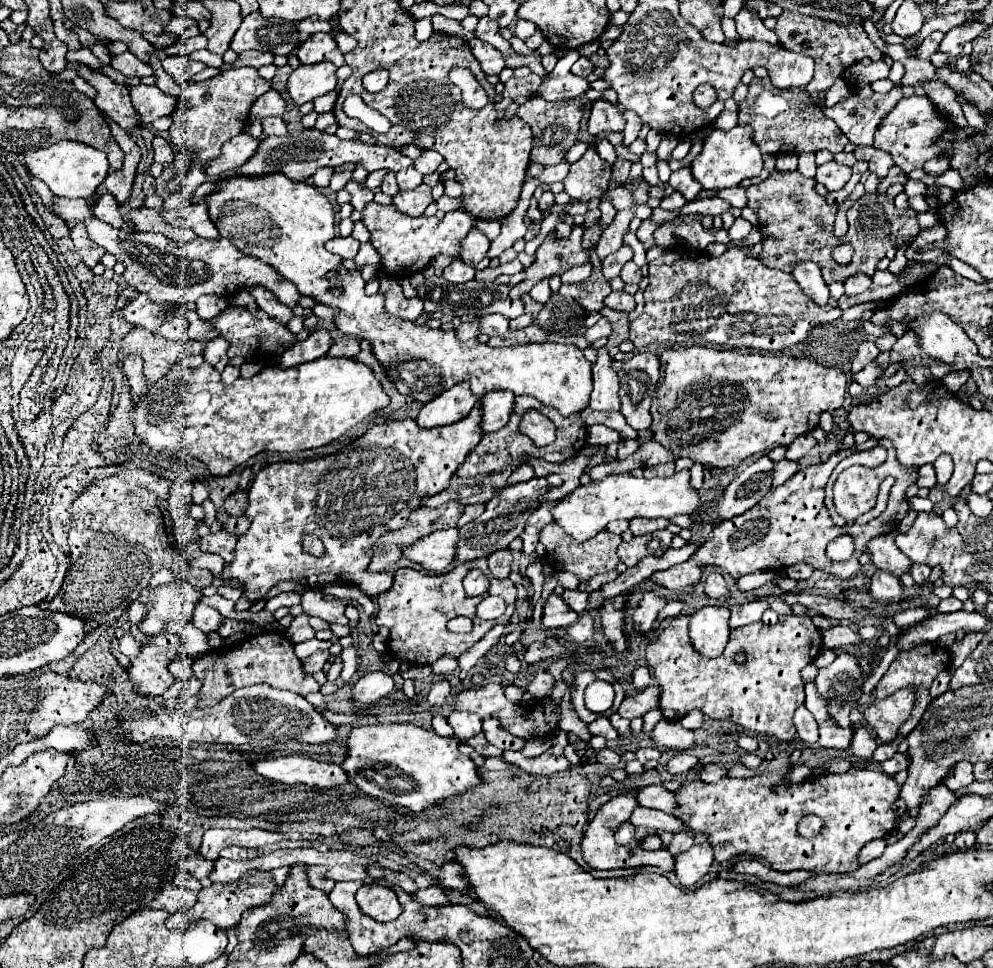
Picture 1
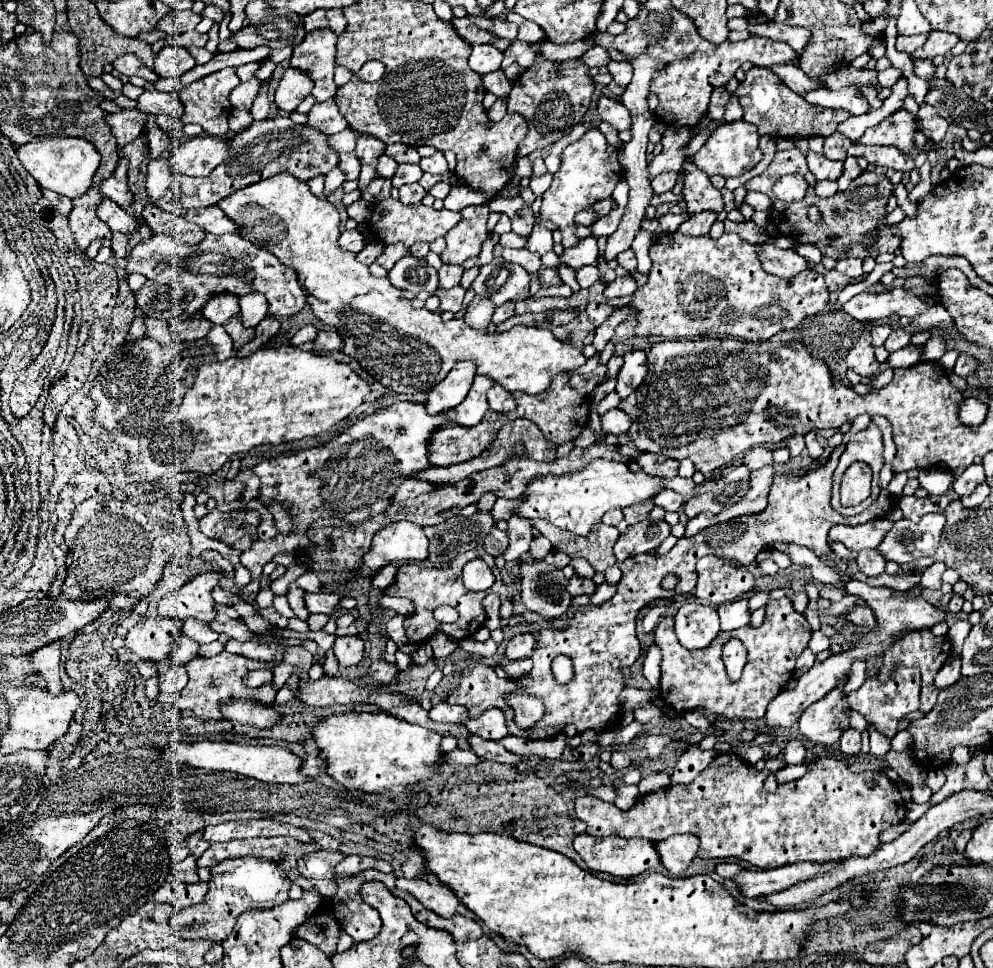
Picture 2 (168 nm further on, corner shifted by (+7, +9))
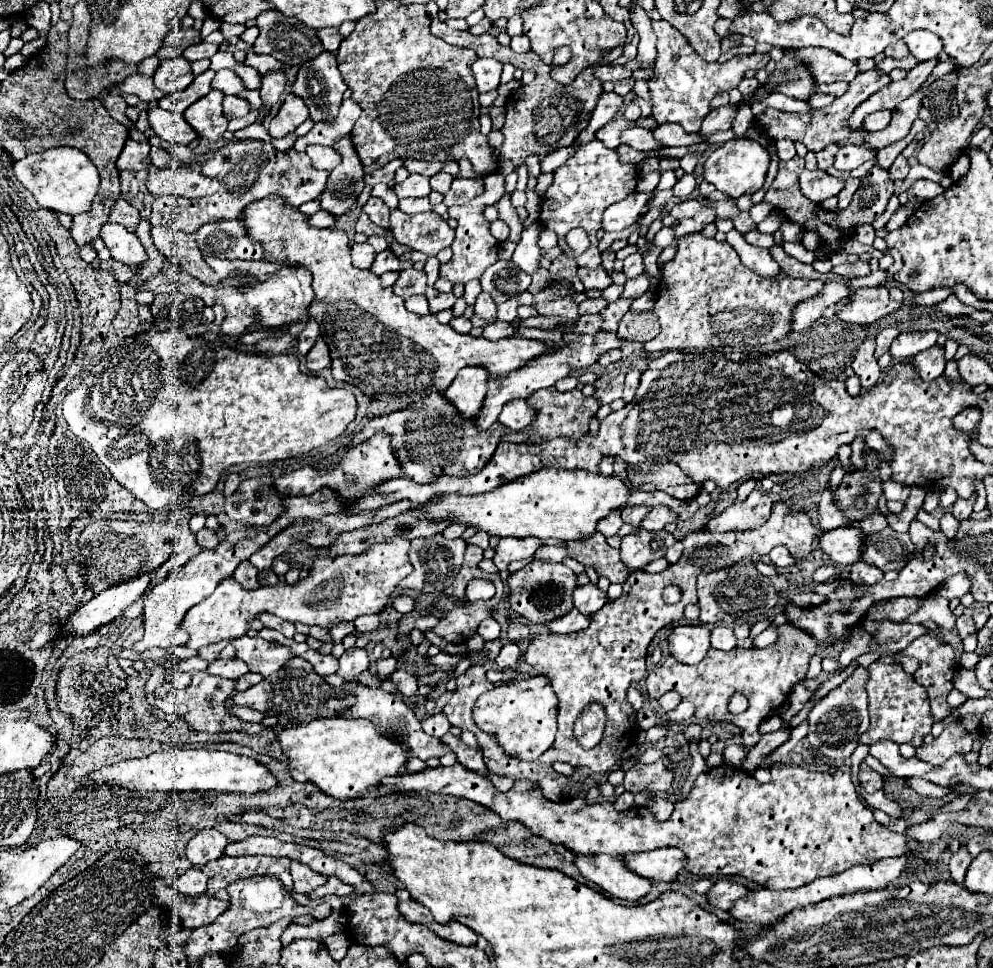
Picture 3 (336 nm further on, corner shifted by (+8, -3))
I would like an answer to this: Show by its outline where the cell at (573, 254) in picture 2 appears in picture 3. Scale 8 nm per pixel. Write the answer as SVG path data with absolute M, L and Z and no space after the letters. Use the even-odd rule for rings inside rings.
M580 267L578 277L580 277L580 281L584 283L586 289L604 289L604 287L608 287L612 283L610 275L606 275L606 271L602 267L596 267L596 269Z

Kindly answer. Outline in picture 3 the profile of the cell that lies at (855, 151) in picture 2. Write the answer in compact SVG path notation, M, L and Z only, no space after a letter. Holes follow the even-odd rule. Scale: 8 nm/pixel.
M918 179L912 187L910 187L910 193L912 195L916 195L916 197L920 197L920 199L932 199L932 197L936 197L936 195L940 195L944 191L944 187L940 185L940 183L934 183L934 181L930 181L930 179Z

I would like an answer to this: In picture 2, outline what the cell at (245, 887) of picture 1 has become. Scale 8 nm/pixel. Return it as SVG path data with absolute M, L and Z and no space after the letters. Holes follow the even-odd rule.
M241 857L237 861L223 861L213 867L213 877L209 881L211 891L207 899L199 905L199 939L221 943L235 927L237 917L249 909L273 909L289 899L291 881L285 871L267 859Z

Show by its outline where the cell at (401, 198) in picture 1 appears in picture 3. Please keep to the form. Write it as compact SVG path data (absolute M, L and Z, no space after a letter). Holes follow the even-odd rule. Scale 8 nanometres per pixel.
M420 197L420 199L400 199L398 209L404 211L404 213L424 213L424 211L430 211L430 203L428 203L428 197Z

